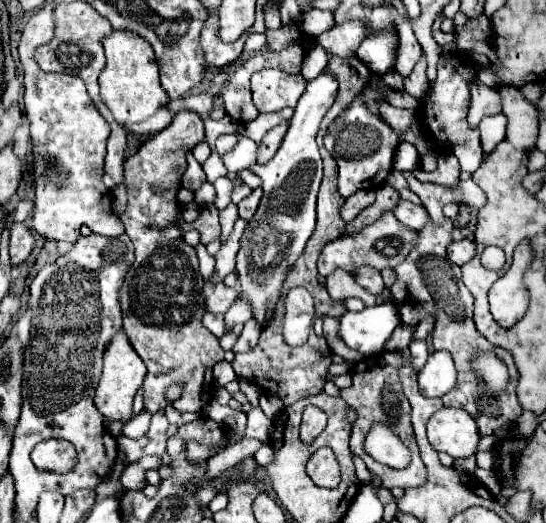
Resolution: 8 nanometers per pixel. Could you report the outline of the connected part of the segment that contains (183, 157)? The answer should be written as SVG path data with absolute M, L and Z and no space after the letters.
M179 111L173 119L173 123L157 133L153 139L149 139L137 155L129 157L125 161L125 185L127 185L127 209L119 215L119 219L125 225L125 233L131 237L135 245L135 263L129 269L129 275L125 277L125 283L121 287L121 309L123 309L123 329L129 335L129 341L137 355L147 365L147 377L143 383L143 403L145 411L157 413L167 407L165 401L165 389L171 383L183 383L185 393L179 401L173 403L173 407L181 413L185 411L201 411L205 403L213 397L213 377L211 369L223 357L223 349L219 345L219 339L203 327L203 313L205 313L205 295L203 295L203 277L199 273L199 259L195 253L195 247L191 247L183 239L183 229L179 227L179 189L181 189L181 177L187 169L187 153L205 137L203 121L193 111Z

